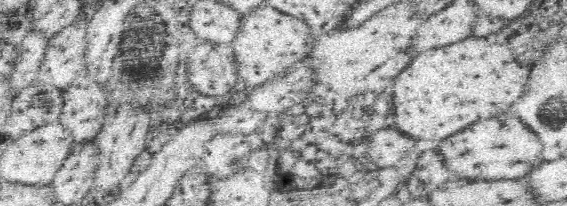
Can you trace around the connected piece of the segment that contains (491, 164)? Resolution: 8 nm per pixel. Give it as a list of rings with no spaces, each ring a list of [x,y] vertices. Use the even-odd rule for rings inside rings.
[[[507,115],[483,121],[441,143],[445,166],[457,176],[469,180],[529,178],[545,156],[527,128]]]

